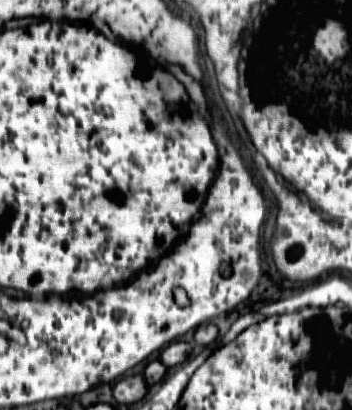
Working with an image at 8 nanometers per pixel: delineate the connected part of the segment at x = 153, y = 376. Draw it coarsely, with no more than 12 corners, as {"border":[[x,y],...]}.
{"border":[[151,361],[143,377],[147,385],[163,379],[167,367],[161,361]]}

